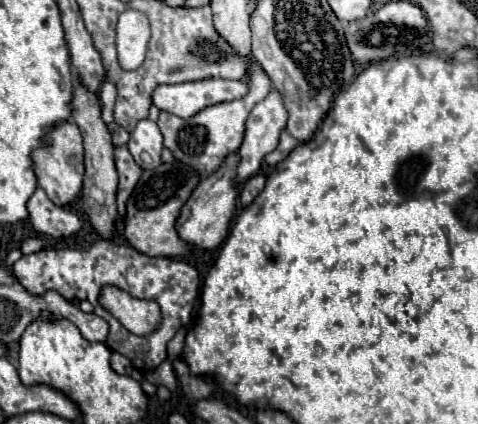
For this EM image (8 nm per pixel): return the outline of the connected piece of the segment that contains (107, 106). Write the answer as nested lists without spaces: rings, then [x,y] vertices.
[[[105,81],[100,90],[100,100],[102,102],[101,116],[105,124],[113,122],[113,109],[117,97],[117,90],[114,84]]]

